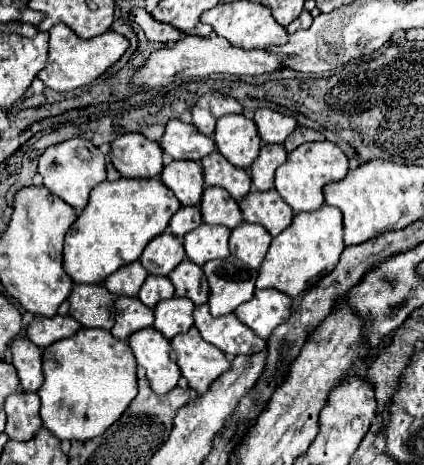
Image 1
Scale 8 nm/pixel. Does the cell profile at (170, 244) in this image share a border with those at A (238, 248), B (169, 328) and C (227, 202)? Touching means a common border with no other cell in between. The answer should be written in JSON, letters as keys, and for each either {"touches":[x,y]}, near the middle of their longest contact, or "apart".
{"A":"apart","B":"apart","C":"apart"}

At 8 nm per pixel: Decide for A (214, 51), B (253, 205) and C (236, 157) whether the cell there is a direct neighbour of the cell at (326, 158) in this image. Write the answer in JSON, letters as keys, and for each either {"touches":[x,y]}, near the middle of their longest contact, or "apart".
{"A":"apart","B":{"touches":[284,199]},"C":"apart"}

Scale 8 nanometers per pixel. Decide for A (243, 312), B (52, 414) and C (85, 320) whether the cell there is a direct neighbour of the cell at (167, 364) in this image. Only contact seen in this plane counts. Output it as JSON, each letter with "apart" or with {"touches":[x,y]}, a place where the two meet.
{"A":"apart","B":{"touches":[132,352]},"C":"apart"}

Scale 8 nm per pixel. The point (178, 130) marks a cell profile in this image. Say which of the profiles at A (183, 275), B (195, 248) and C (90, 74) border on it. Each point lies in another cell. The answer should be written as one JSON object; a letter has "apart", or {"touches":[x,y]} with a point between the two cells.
{"A":"apart","B":"apart","C":"apart"}

